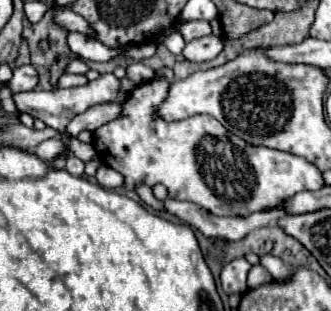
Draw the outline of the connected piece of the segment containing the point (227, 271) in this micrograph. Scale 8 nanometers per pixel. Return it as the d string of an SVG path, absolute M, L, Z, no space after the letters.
M235 259L231 263L227 263L221 271L221 287L227 295L231 293L243 293L245 283L247 283L247 273L251 269L251 263L247 259Z

